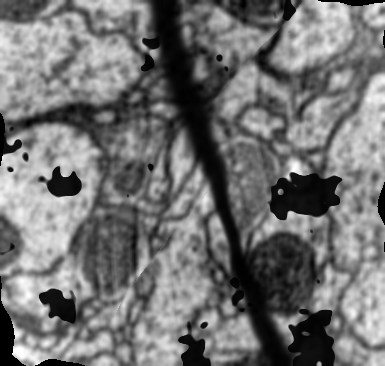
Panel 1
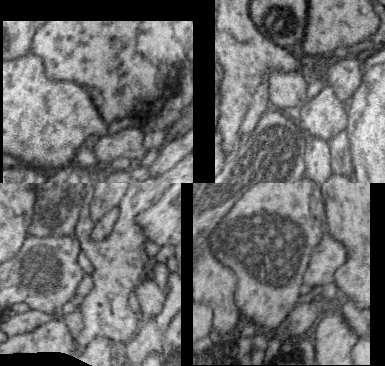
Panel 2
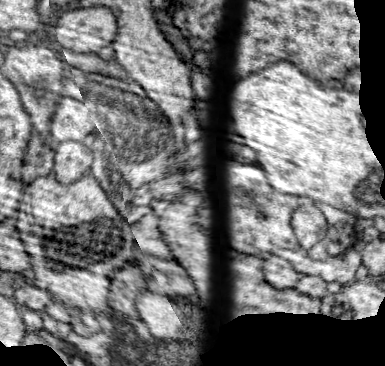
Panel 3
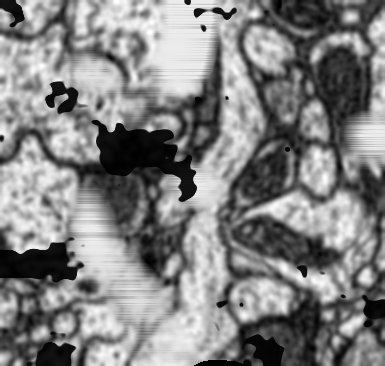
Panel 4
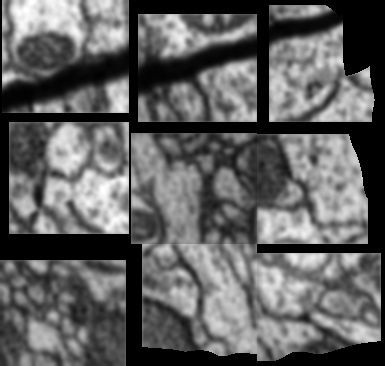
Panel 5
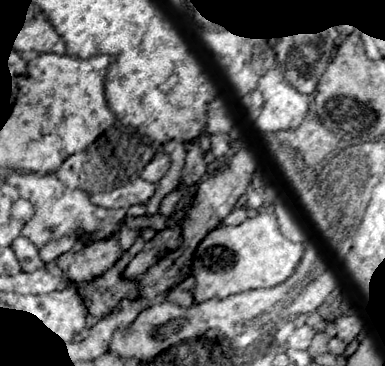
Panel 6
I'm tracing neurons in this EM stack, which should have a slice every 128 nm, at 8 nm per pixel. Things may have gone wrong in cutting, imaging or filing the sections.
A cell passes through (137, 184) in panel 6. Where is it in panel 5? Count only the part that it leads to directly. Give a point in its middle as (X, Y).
(225, 187)

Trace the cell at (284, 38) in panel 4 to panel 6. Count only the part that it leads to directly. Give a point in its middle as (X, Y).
(283, 109)

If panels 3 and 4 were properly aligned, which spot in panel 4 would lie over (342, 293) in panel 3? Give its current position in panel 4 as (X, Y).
(21, 346)

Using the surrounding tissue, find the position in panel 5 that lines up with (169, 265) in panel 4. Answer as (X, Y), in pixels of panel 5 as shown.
(215, 238)

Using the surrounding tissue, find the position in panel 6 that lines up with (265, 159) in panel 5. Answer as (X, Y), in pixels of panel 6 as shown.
(113, 142)

